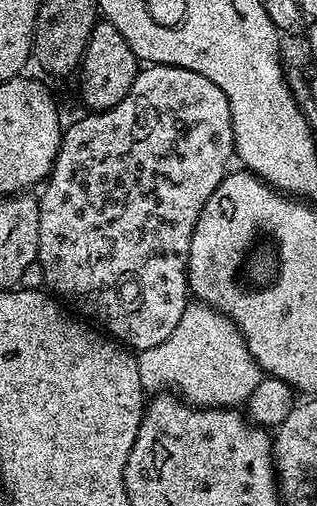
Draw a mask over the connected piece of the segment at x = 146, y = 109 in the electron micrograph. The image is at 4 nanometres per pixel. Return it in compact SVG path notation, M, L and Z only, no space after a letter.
M154 63L142 66L138 70L127 97L123 97L123 101L119 101L119 105L106 111L85 113L82 116L82 119L77 119L70 127L68 124L64 128L53 168L49 170L49 177L43 183L45 192L39 195L37 262L43 265L43 277L48 290L54 296L64 300L70 308L78 307L82 311L80 314L86 320L96 324L106 336L112 337L116 342L137 353L155 349L155 345L167 341L167 337L171 337L175 325L179 325L179 317L183 317L186 307L191 302L189 250L191 249L193 230L199 221L199 213L203 213L203 205L207 205L211 193L215 193L215 189L223 182L230 170L229 158L232 160L235 155L231 105L227 101L223 89L219 89L219 85L214 85L212 81L207 81L207 77L202 77L200 73L195 73L191 69L174 67L172 63Z

